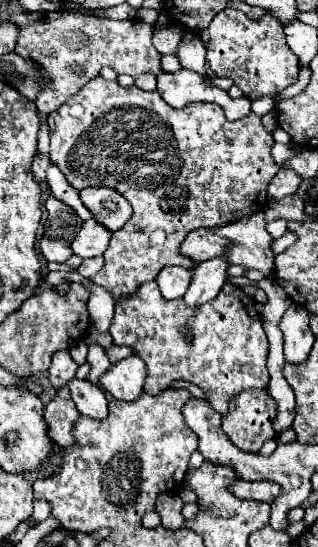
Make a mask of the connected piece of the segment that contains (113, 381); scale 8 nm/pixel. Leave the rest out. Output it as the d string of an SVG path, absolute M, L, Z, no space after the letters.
M131 355L117 365L111 365L111 369L101 377L101 385L105 391L109 391L115 399L121 401L137 401L143 393L147 369L145 363Z

